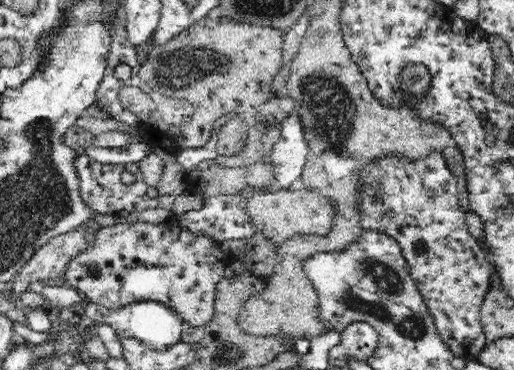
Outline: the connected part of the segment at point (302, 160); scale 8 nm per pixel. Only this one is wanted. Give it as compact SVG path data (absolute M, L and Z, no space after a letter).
M296 115L286 116L281 123L281 137L273 144L271 161L277 188L292 186L304 172L308 147L304 141L302 123Z

